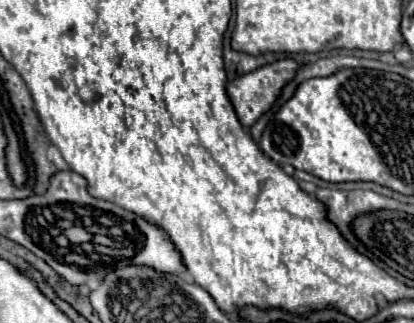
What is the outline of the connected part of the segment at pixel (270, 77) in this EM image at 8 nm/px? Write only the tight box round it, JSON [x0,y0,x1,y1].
[226,59,302,127]

